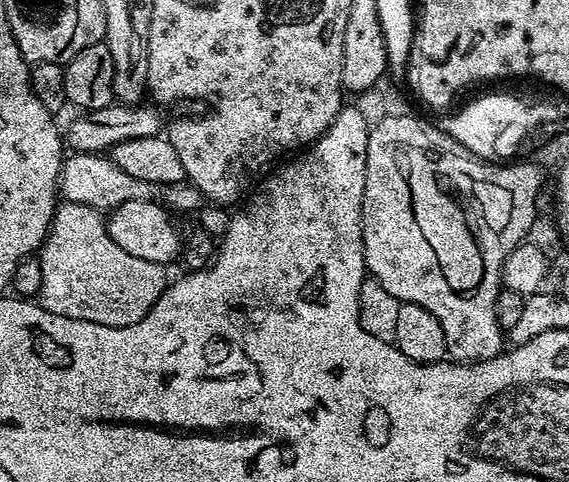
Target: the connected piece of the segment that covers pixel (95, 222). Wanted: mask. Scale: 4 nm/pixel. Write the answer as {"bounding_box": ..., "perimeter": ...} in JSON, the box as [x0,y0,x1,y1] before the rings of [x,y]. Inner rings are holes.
{"bounding_box":[37,201,169,328],"perimeter":[[[62,201],[38,253],[41,286],[37,302],[51,314],[120,328],[140,321],[169,283],[168,269],[126,254],[108,234],[102,213],[81,203]]]}

